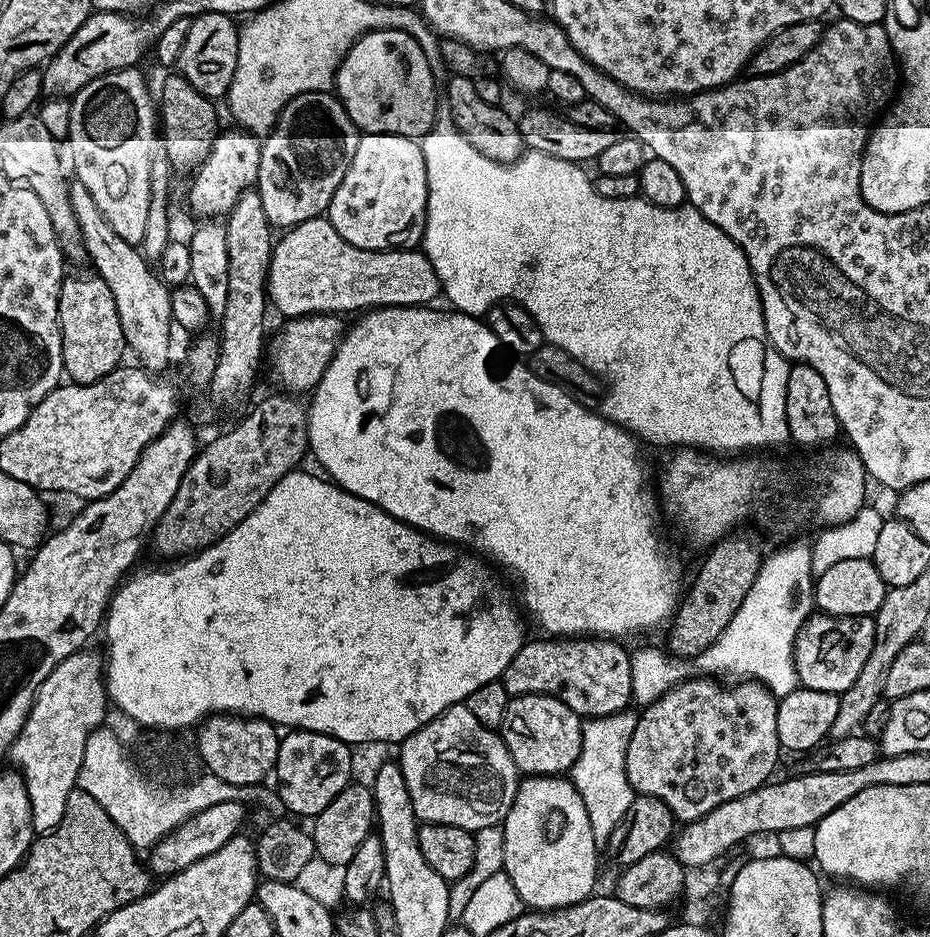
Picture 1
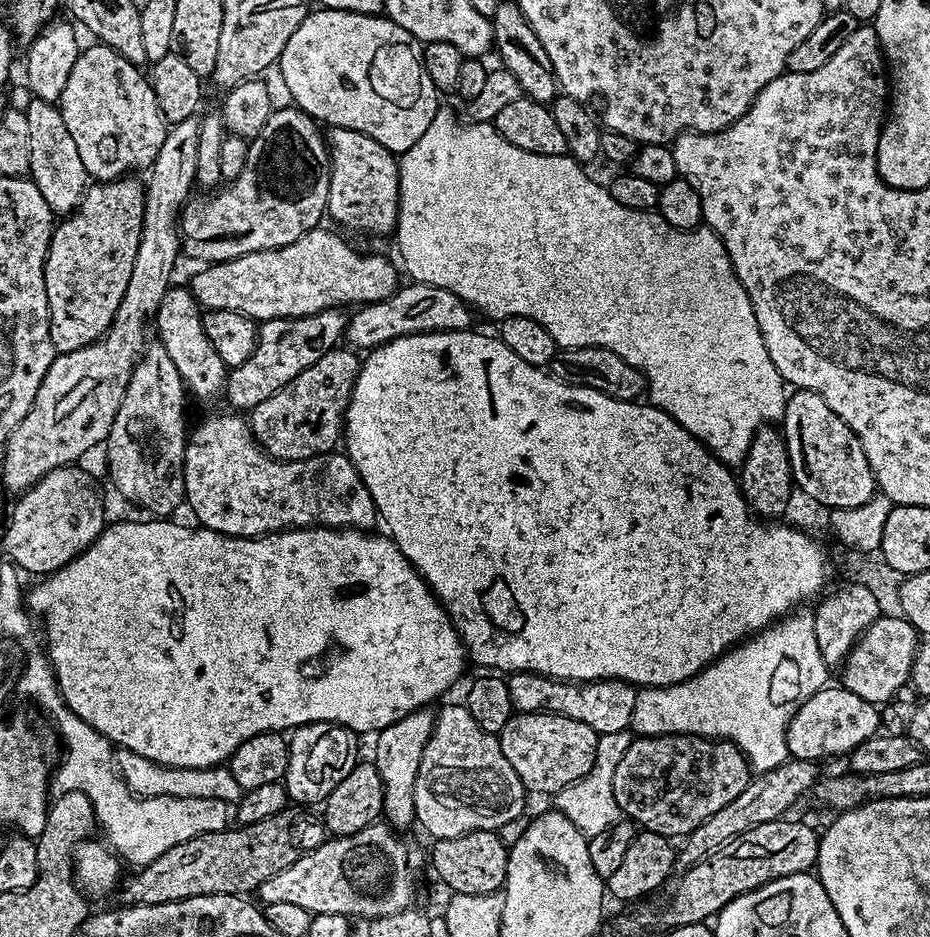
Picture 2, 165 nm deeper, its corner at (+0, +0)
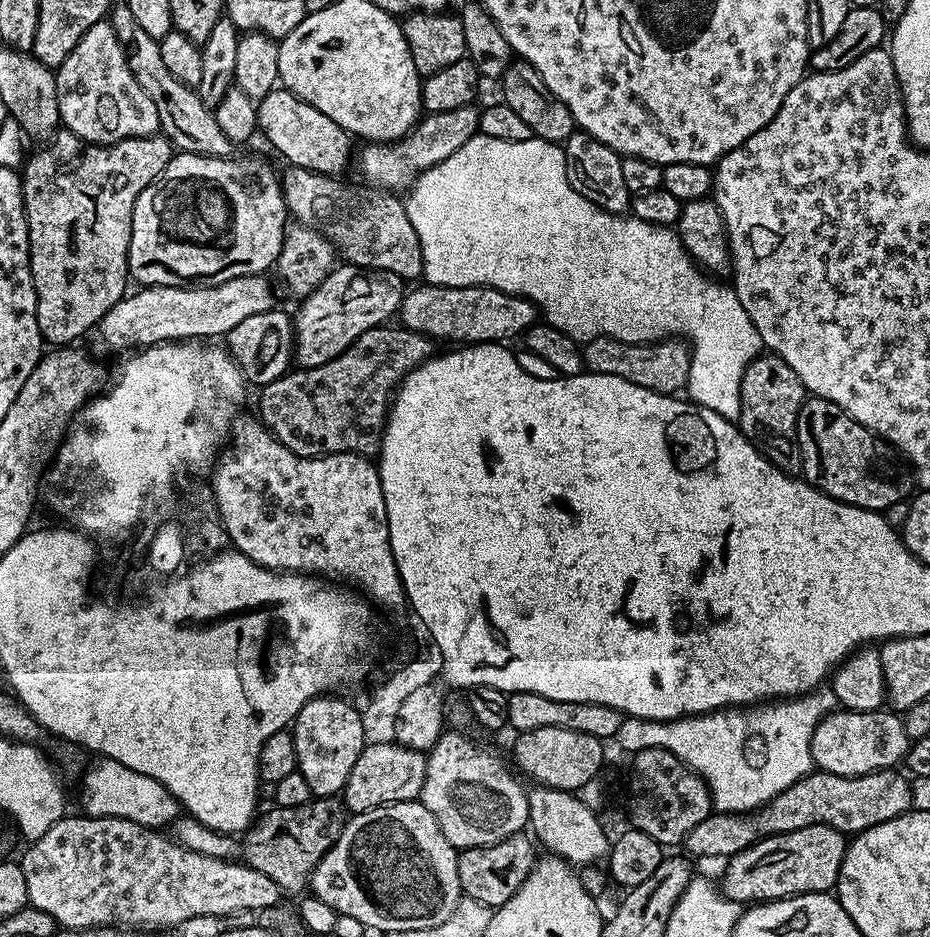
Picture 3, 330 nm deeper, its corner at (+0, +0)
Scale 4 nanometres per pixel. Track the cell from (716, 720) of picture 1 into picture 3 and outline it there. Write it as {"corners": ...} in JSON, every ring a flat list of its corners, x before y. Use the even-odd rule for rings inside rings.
{"corners":[[647,748,635,753,631,760,632,769,628,772,628,816,632,819,631,827,642,834,650,834,650,838,654,838,661,846,679,845,684,837,690,834,690,830,713,811,708,785,698,773,684,767,674,754,661,748]]}

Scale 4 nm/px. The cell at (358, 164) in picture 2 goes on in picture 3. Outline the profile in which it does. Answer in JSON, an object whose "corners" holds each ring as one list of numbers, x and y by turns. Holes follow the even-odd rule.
{"corners":[[283,86,275,87,272,92,258,101,256,123,262,136,264,132,265,138,288,159,287,163,291,167,320,172,323,176,336,176,347,166,348,159,351,156,353,159,354,148,352,152,352,143,354,143,354,140,348,131,342,126,338,126,338,122,333,122,331,118,326,118,326,114,322,114,322,110,314,110,314,106,302,102,293,92,289,92]]}

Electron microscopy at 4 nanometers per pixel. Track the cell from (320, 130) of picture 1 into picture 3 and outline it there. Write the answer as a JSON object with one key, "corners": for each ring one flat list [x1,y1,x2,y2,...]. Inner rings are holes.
{"corners":[[177,151,171,162,162,170,159,178,150,186,146,186,146,190,142,190,142,194,138,194,138,202,134,202,134,218,132,219,130,250,128,251,128,274,137,285,149,288,154,286,205,288,206,286,218,286,222,282,230,282,230,278,259,276,267,273,275,265,282,250,284,233,290,224,288,204,284,200,284,185,278,172,275,172,270,165,263,164,260,160,236,159,222,156,199,156,193,152]]}

